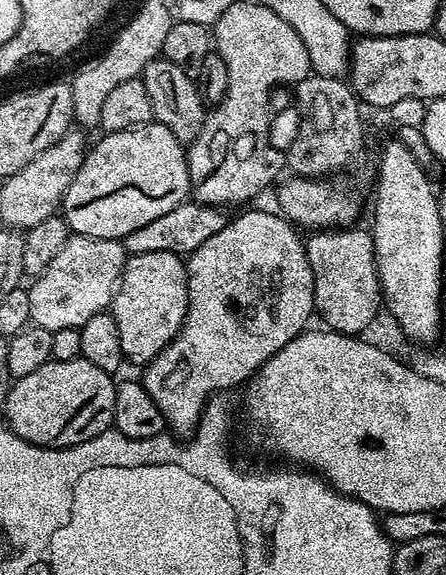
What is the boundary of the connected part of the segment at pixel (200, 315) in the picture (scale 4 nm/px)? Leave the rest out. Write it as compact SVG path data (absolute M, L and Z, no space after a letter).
M253 208L242 209L238 218L230 217L221 231L215 232L211 240L203 240L203 244L188 255L185 268L189 293L187 316L177 335L159 356L151 359L144 367L142 374L145 375L139 378L151 400L159 404L166 427L177 436L192 435L201 423L201 414L210 398L225 392L221 390L248 383L283 344L302 334L310 325L309 317L312 319L315 314L311 264L298 227L280 213L249 209Z

